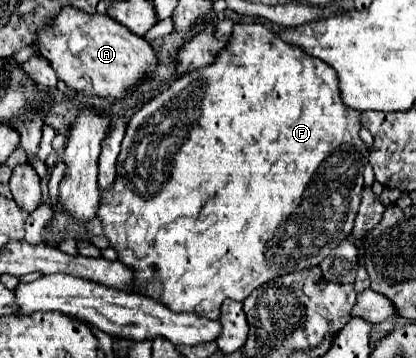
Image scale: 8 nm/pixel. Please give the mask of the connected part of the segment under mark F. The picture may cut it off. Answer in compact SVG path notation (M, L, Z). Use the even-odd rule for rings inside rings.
M235 24L233 38L217 54L213 64L177 78L167 90L135 110L121 142L117 180L111 190L101 190L101 210L97 212L97 218L101 220L103 232L111 246L119 252L119 260L137 270L135 276L141 294L153 296L157 302L163 302L175 312L191 312L217 320L219 308L227 298L243 302L255 288L273 278L317 266L341 240L351 234L361 204L363 168L371 154L371 148L361 140L359 130L361 112L345 106L341 100L337 74L329 64L309 56L299 46L291 46L289 42L281 40L279 34L263 24Z

